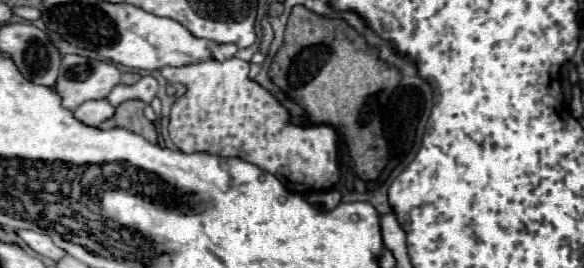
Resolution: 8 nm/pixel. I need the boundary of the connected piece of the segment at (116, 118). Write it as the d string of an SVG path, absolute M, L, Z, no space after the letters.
M129 99L125 103L121 103L117 109L115 109L115 115L111 119L107 119L105 123L99 125L99 129L113 129L113 127L119 127L119 129L129 129L131 133L137 133L141 137L145 137L149 143L157 145L157 129L151 121L145 119L143 115L143 109L145 109L145 103L139 101L139 99Z

